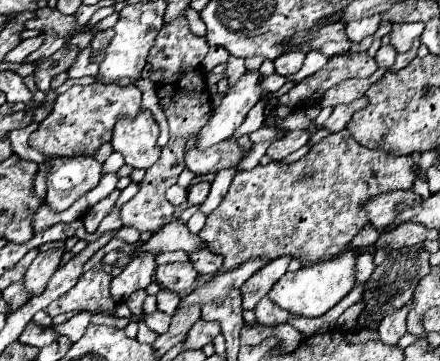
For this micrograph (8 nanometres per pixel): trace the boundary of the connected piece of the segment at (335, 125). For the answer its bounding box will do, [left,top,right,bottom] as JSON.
[323,97,367,133]

